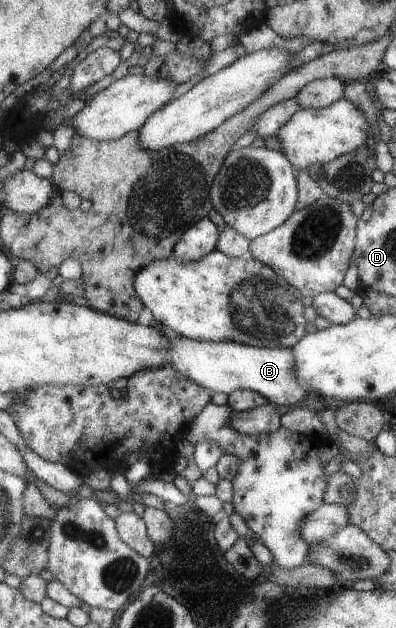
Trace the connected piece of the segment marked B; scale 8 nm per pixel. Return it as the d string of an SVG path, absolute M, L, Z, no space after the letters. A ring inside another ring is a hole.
M176 335L175 338L169 339L167 342L167 356L169 362L166 366L171 366L177 374L181 374L183 378L191 380L208 389L211 393L223 392L228 395L235 390L247 389L257 394L261 394L268 402L276 406L293 406L295 402L299 402L305 396L309 395L309 388L301 382L297 382L297 378L293 378L293 350L287 347L267 348L252 347L229 341L194 341L187 337Z

